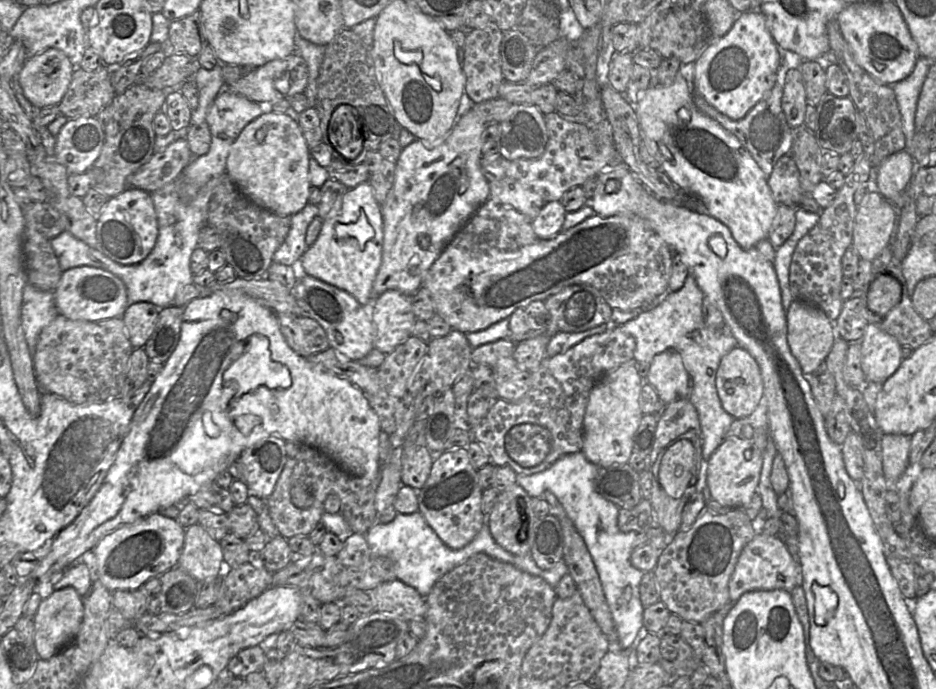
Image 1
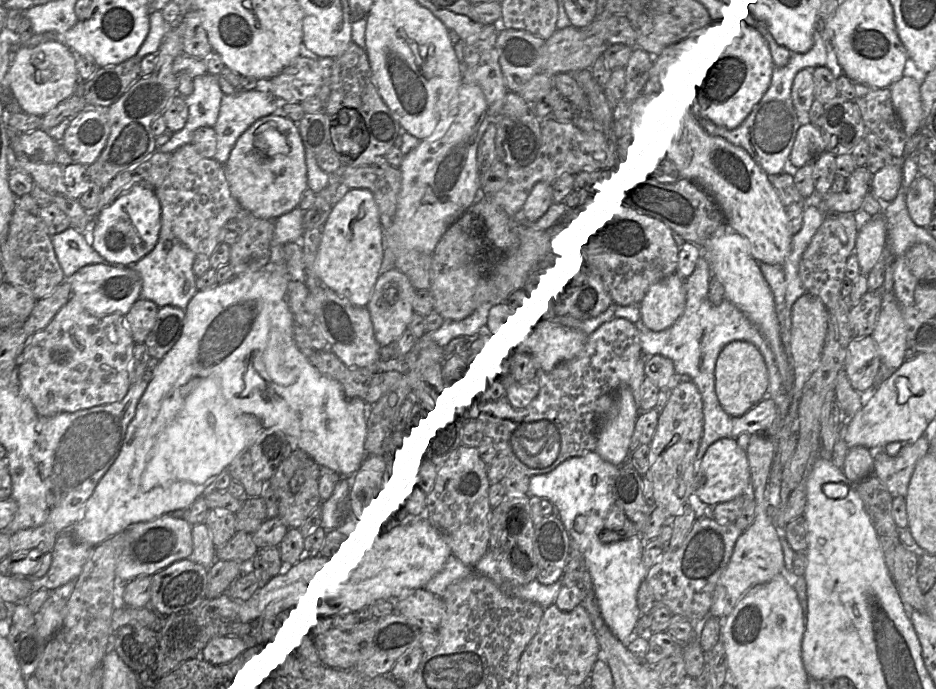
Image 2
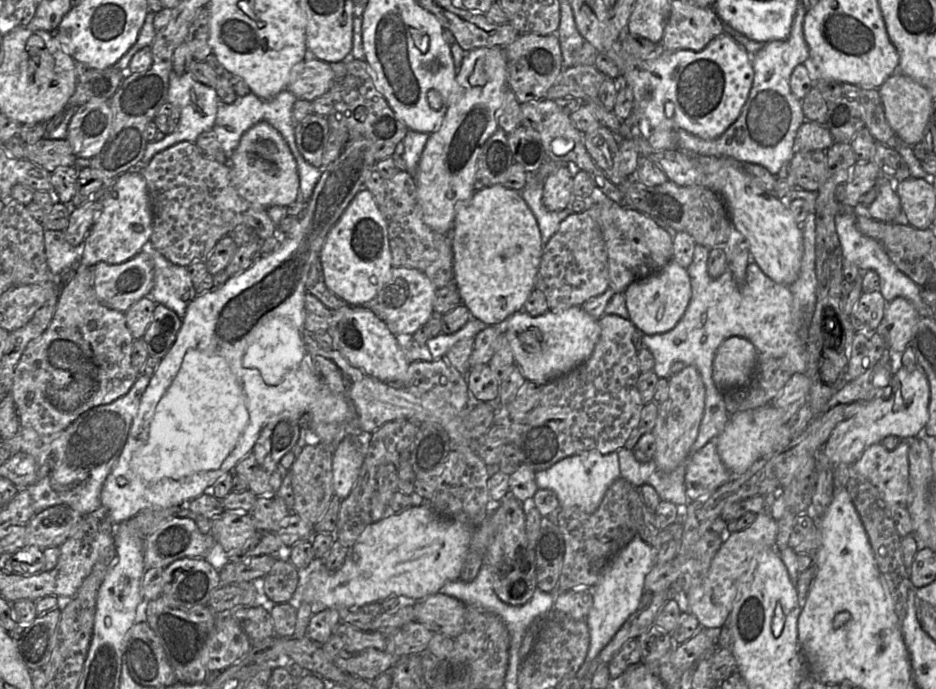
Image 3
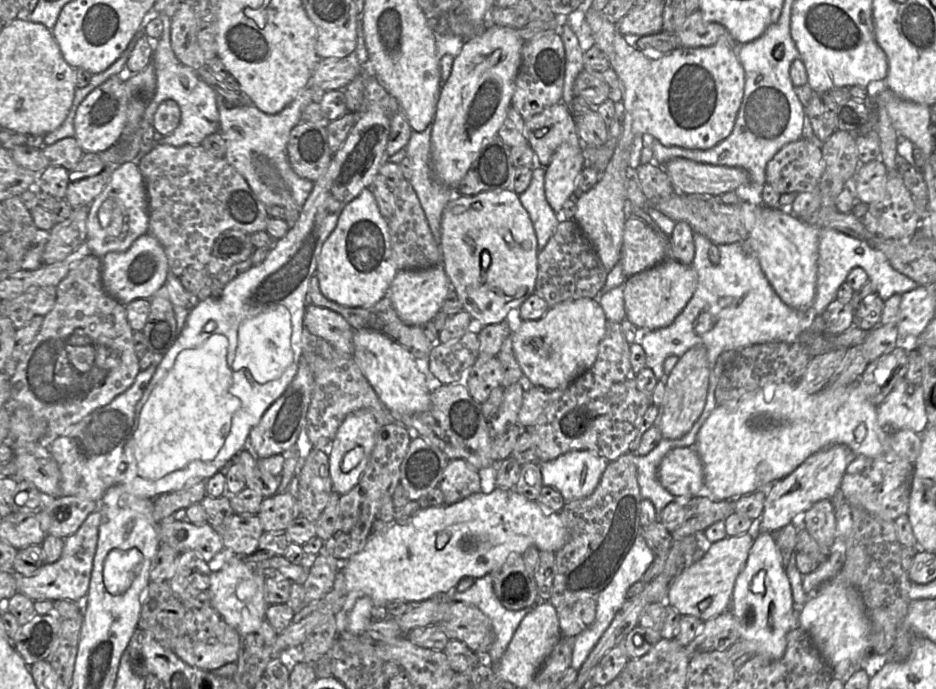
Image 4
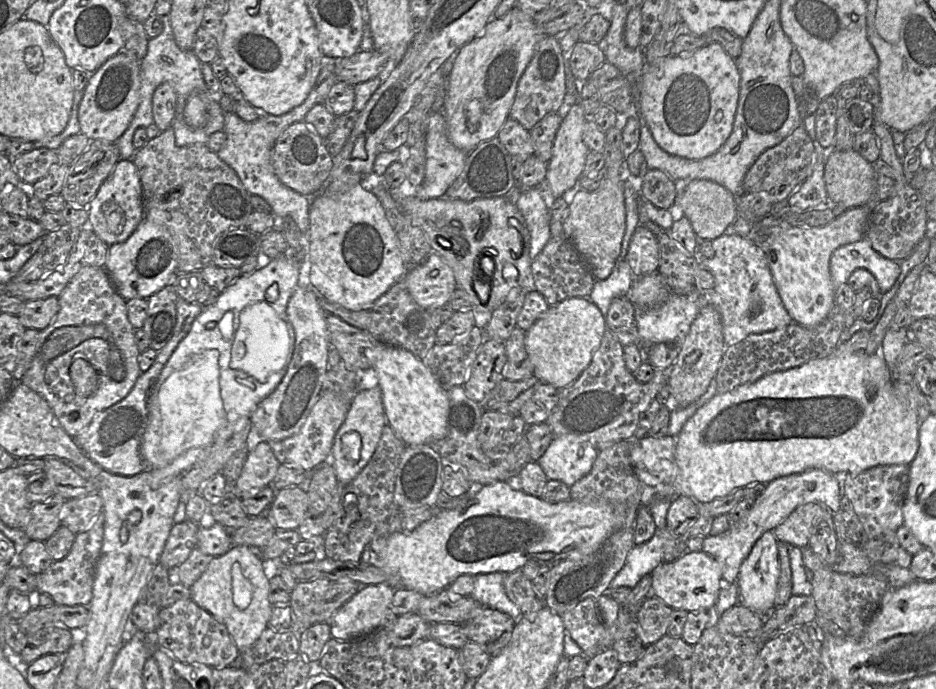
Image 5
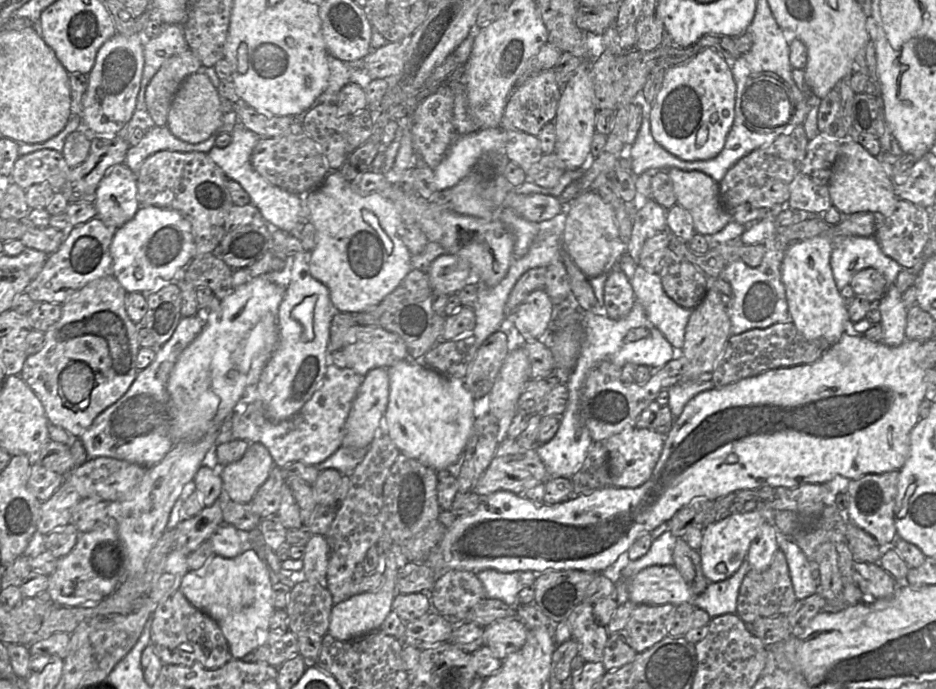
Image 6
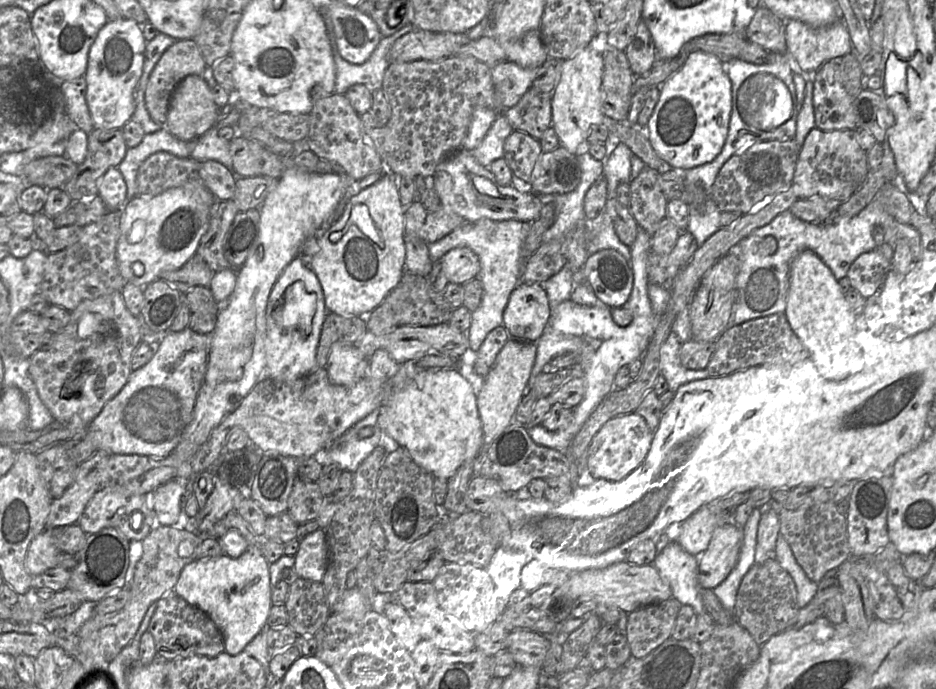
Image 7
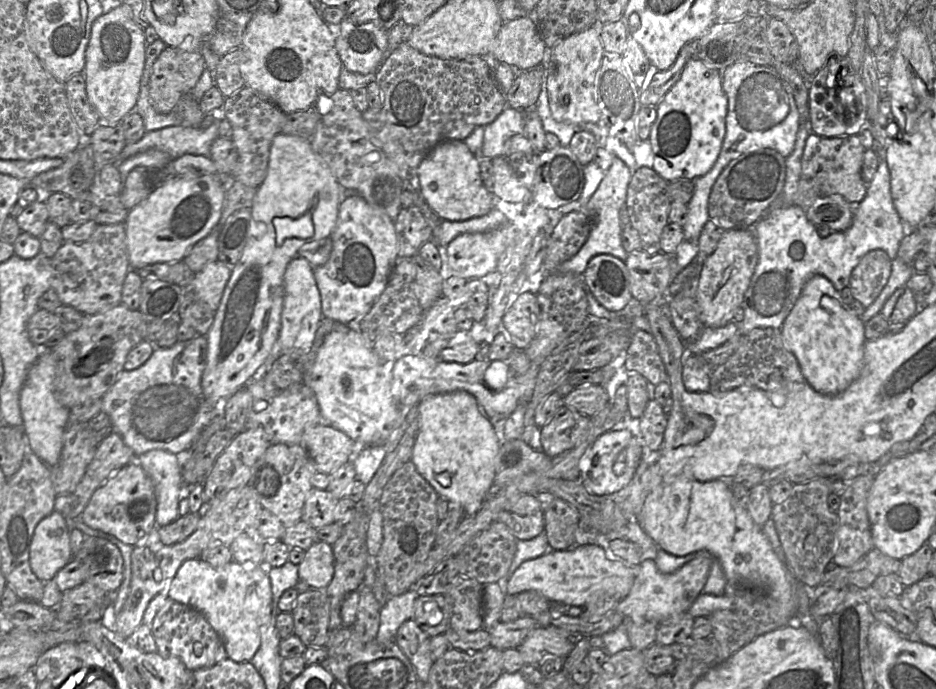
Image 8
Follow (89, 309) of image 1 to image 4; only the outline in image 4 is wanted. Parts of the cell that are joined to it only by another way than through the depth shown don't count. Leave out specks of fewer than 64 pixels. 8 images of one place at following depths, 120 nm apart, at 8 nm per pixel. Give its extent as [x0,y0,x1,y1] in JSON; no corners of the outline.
[102,234,169,305]

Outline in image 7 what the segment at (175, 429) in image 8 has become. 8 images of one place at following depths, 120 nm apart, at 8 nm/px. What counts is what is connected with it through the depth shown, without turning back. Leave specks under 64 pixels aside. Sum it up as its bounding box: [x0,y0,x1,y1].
[87,327,209,457]

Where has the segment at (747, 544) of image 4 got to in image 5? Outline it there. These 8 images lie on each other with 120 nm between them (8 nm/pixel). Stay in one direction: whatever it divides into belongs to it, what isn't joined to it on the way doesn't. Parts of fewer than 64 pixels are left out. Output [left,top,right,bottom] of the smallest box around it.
[651,551,722,612]

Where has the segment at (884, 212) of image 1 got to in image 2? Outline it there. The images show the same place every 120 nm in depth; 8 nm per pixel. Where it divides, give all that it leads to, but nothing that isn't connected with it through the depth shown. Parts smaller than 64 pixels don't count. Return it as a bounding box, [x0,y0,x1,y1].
[855,214,887,276]

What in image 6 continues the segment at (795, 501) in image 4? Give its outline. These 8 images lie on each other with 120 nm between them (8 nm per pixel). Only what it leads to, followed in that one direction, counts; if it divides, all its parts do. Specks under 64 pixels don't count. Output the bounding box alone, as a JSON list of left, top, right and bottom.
[698,505,778,582]

